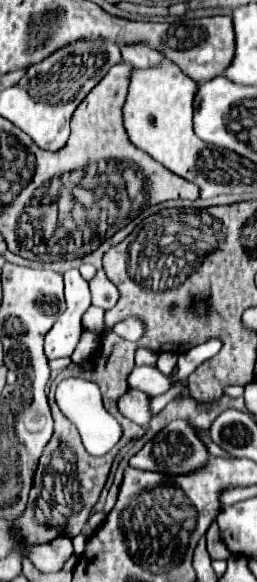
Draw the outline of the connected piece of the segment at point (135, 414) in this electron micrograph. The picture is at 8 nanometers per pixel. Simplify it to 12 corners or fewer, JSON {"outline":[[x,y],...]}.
{"outline":[[129,389],[119,411],[137,425],[149,425],[149,395]]}

